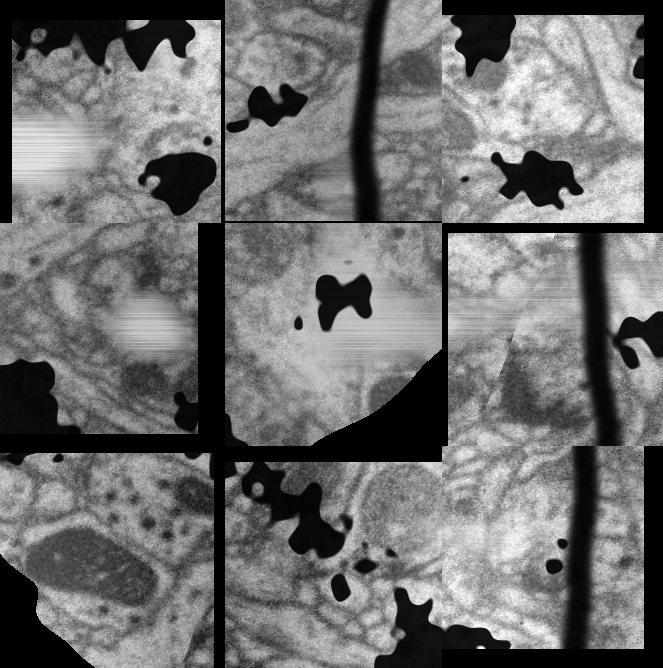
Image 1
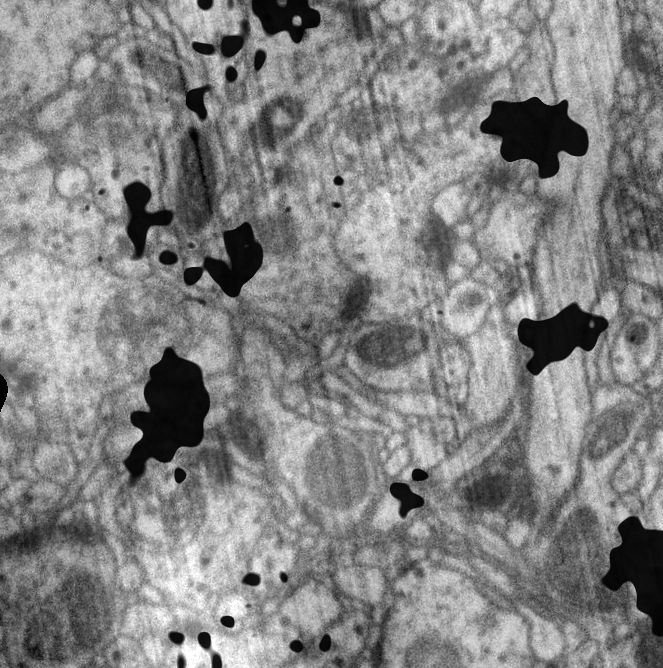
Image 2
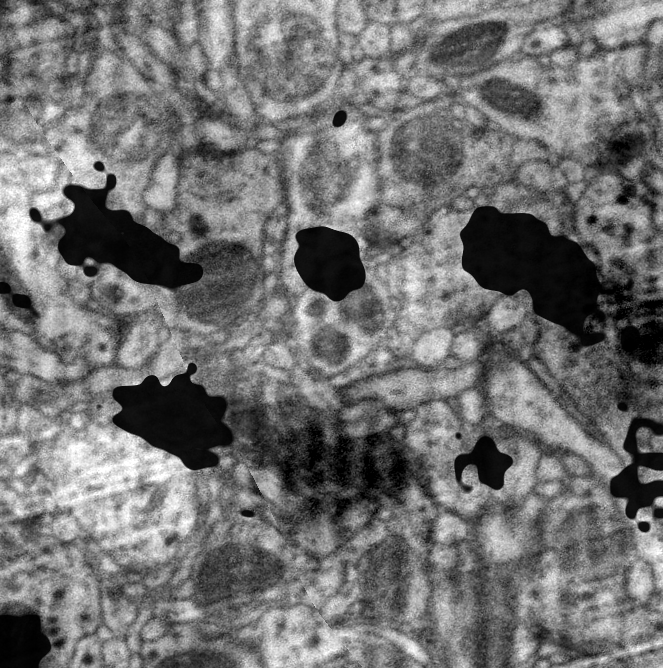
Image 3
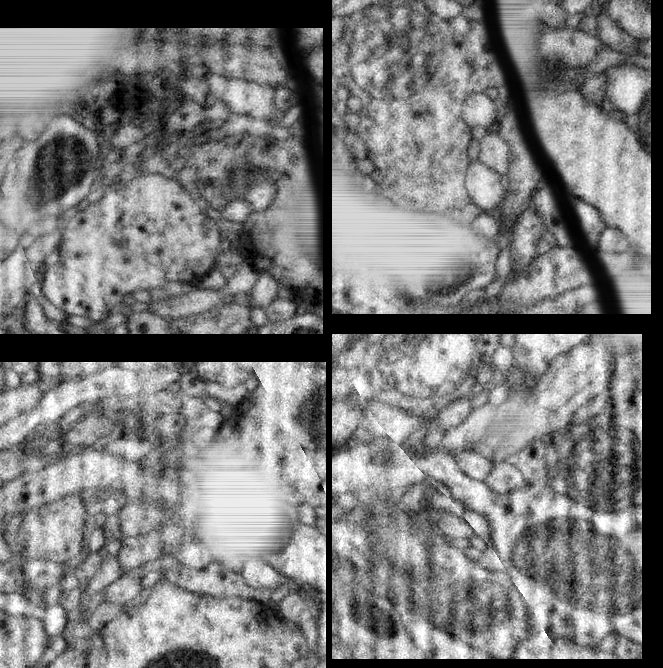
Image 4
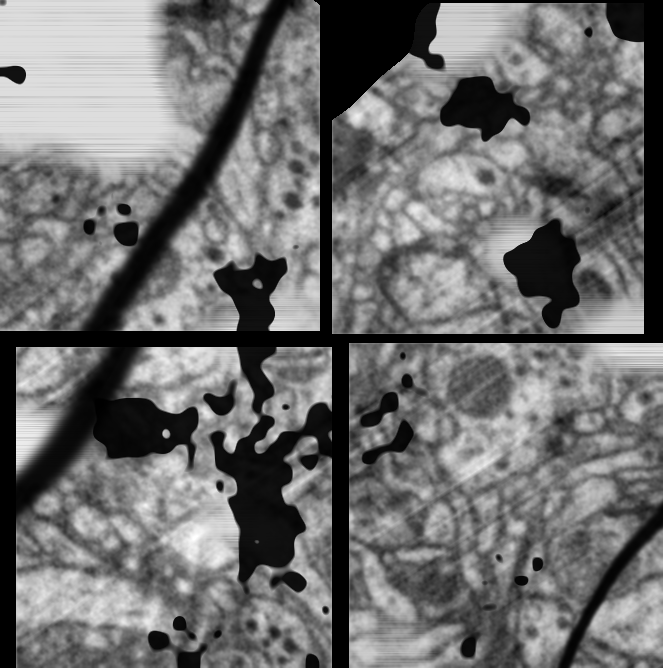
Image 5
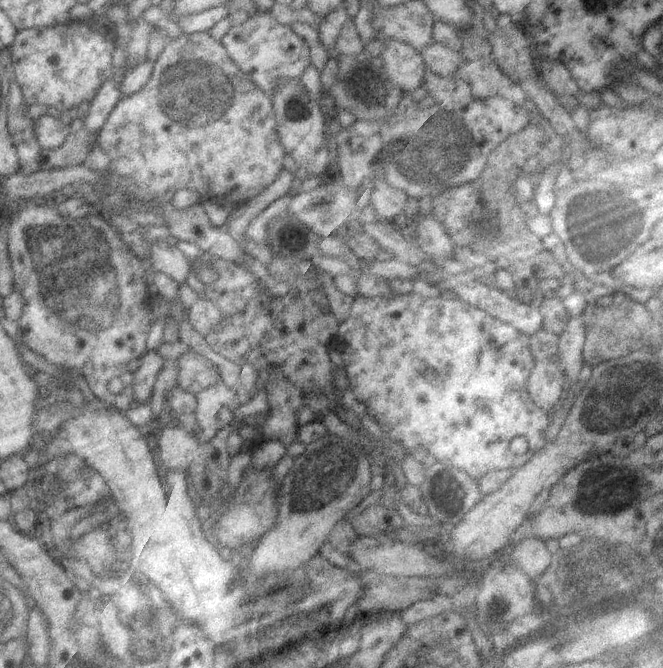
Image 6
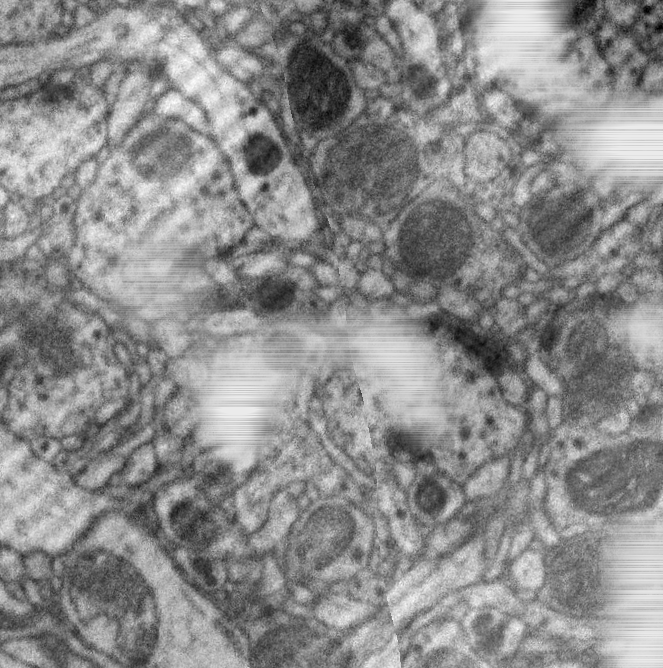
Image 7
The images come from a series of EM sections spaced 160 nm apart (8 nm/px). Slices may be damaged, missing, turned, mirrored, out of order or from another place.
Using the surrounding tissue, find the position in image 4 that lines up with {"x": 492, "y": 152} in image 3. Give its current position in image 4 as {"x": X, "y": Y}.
{"x": 631, "y": 407}

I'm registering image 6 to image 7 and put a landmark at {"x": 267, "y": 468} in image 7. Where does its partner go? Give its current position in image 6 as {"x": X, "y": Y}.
{"x": 279, "y": 390}

